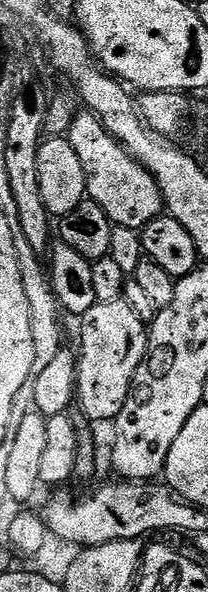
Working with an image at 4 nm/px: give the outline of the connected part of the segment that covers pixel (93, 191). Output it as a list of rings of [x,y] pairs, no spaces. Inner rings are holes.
[[[88,110],[78,111],[73,117],[67,139],[75,146],[79,162],[85,171],[85,191],[107,214],[114,226],[127,226],[138,230],[145,228],[157,216],[162,215],[163,201],[155,178],[135,160]]]

